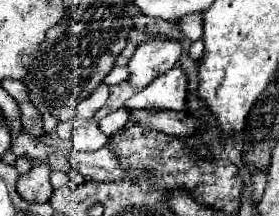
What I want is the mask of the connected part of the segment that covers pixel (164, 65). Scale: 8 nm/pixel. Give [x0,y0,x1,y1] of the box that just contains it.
[129,37,181,87]

